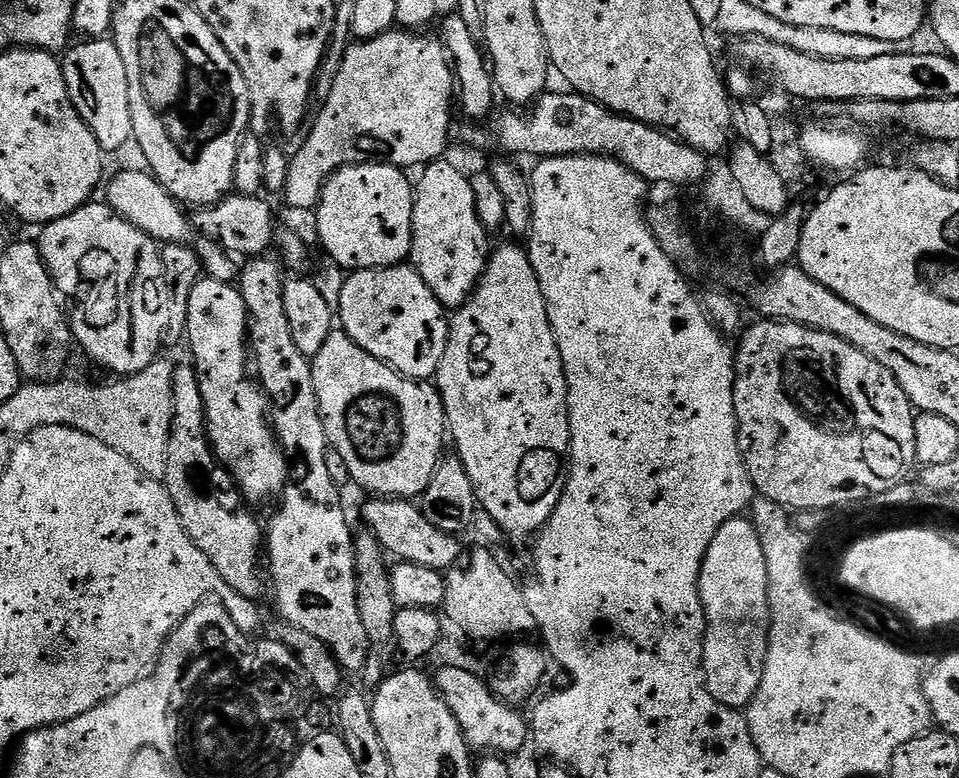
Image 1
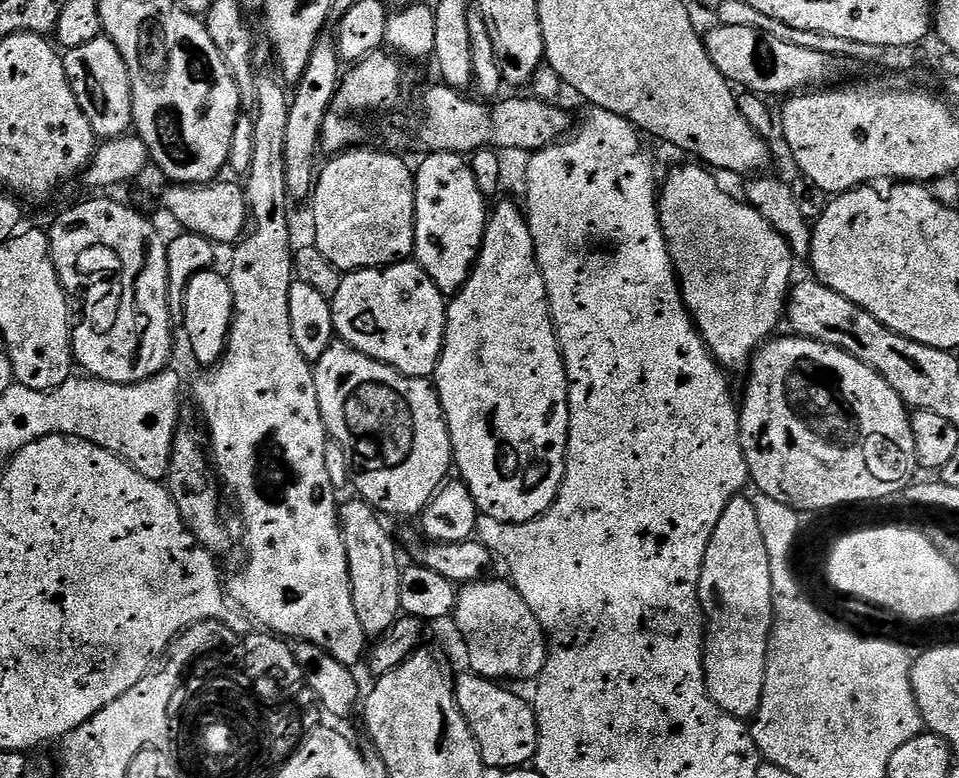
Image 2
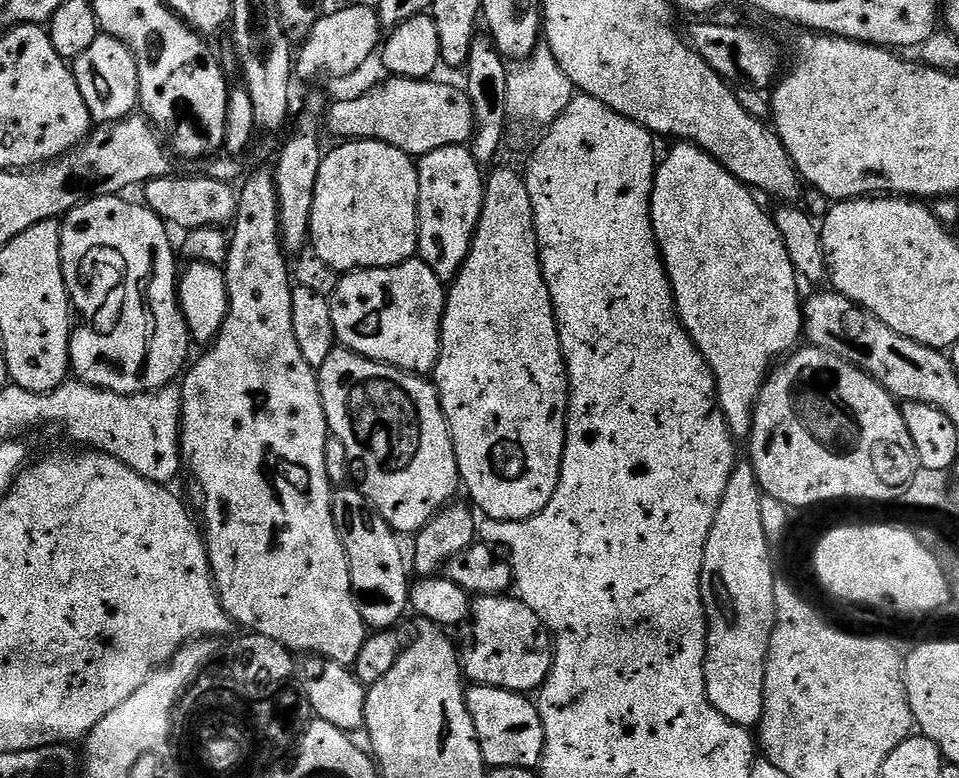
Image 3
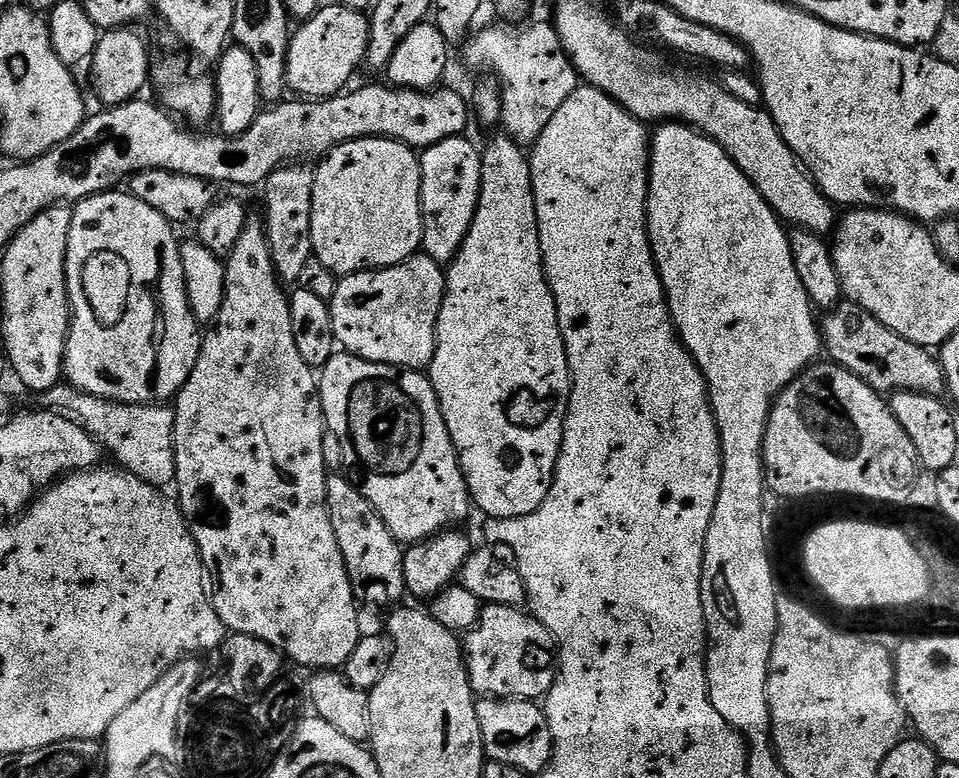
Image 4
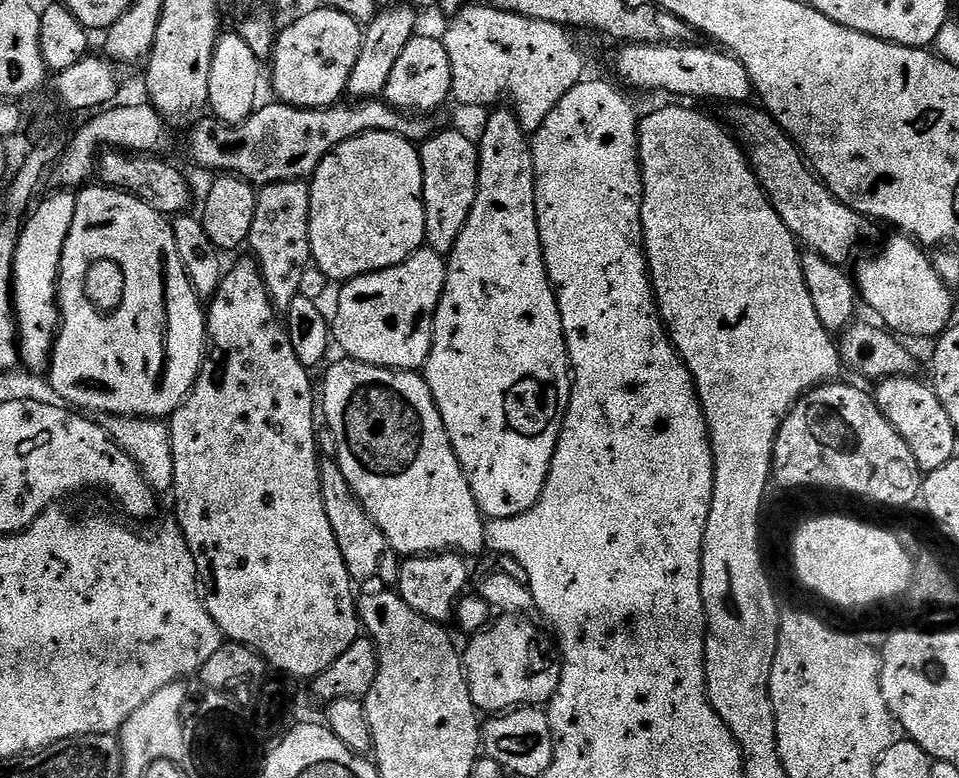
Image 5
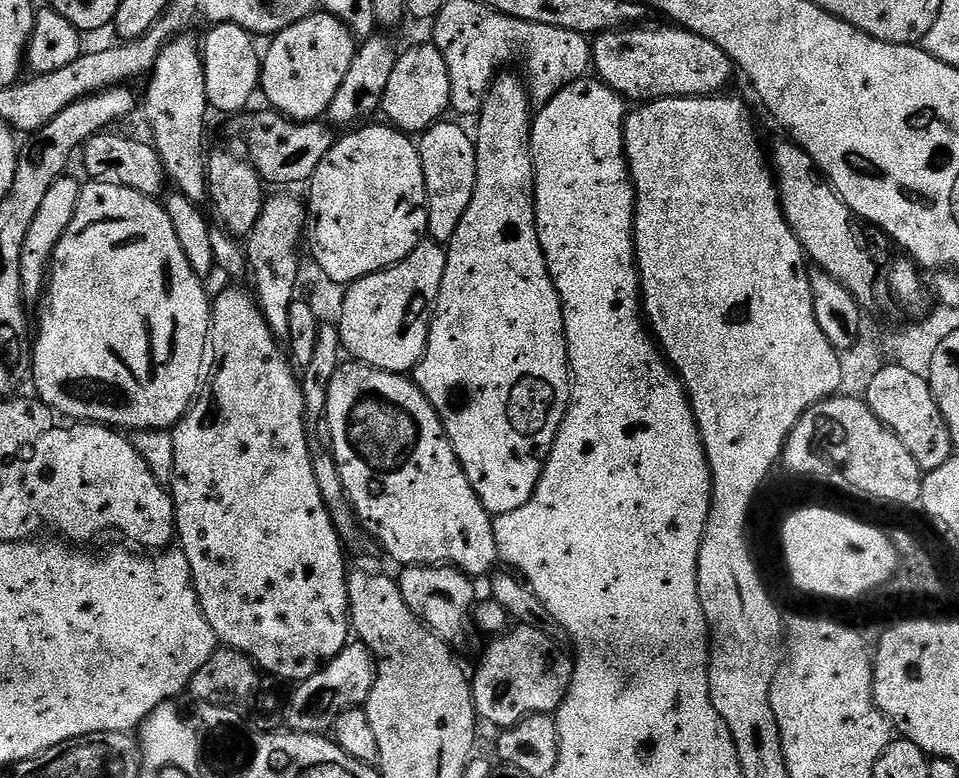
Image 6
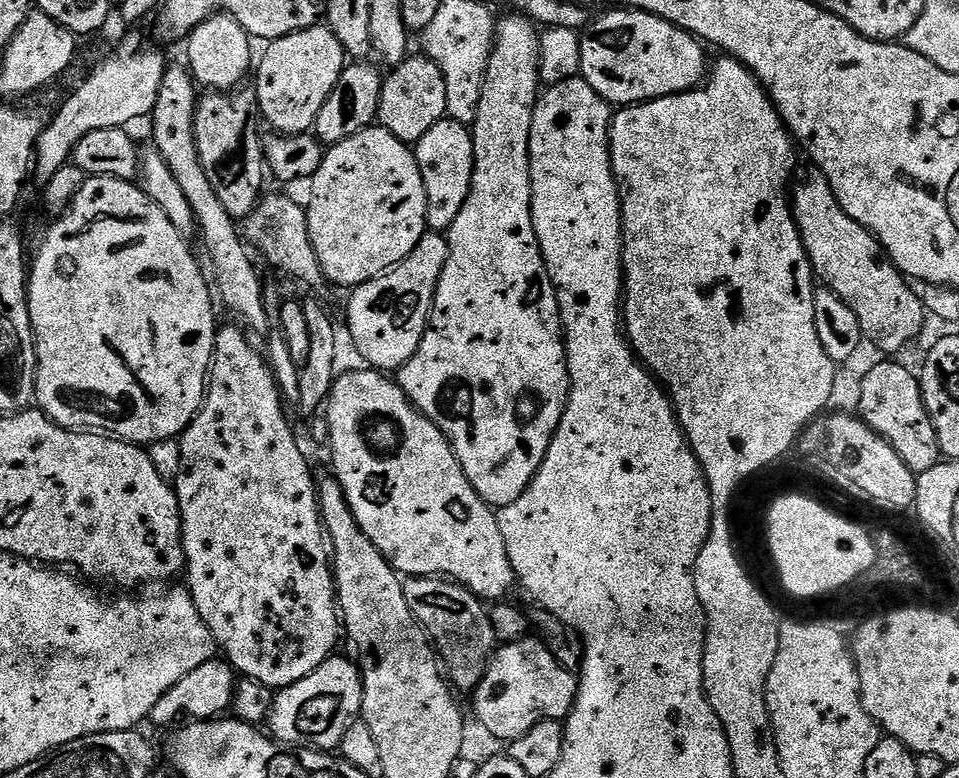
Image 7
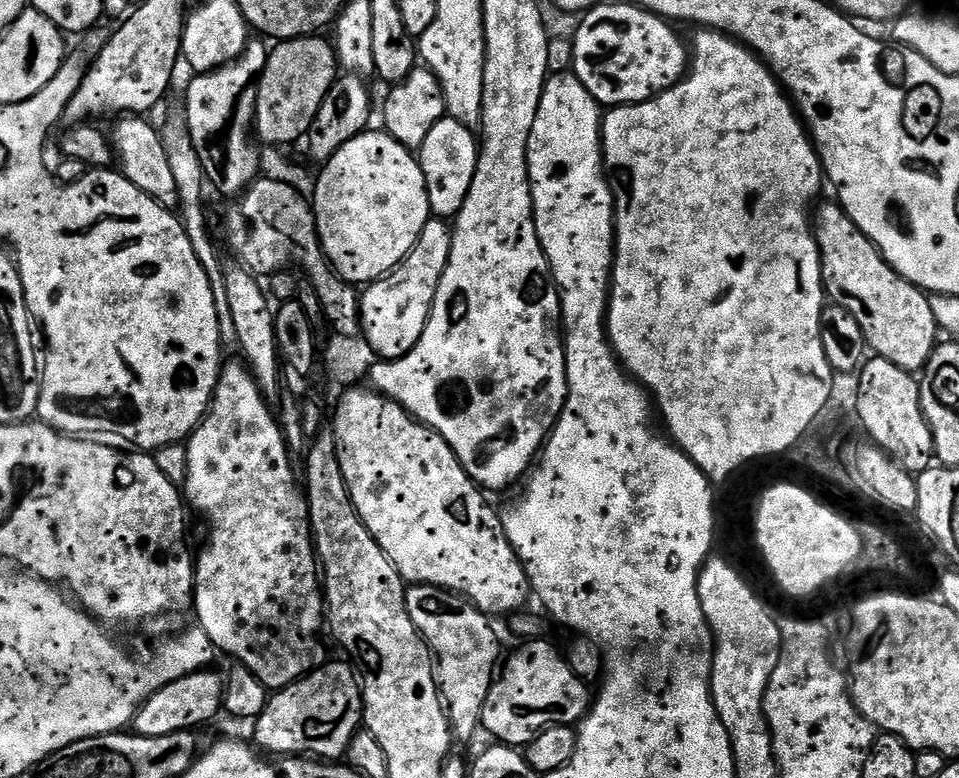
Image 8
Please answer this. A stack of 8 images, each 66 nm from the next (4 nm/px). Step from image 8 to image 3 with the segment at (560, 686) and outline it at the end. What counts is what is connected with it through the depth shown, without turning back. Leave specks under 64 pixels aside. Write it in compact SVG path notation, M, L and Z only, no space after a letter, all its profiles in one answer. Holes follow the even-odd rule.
M511 595L477 596L472 600L473 648L463 649L462 672L472 684L485 684L511 692L535 693L552 669L554 645L544 623L518 598Z

